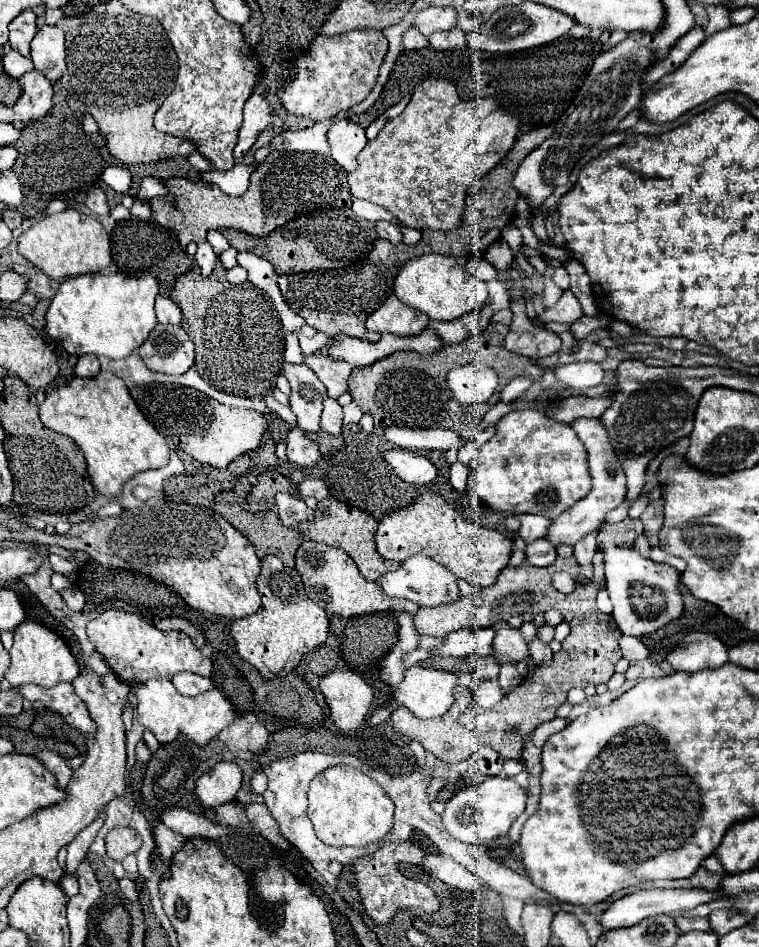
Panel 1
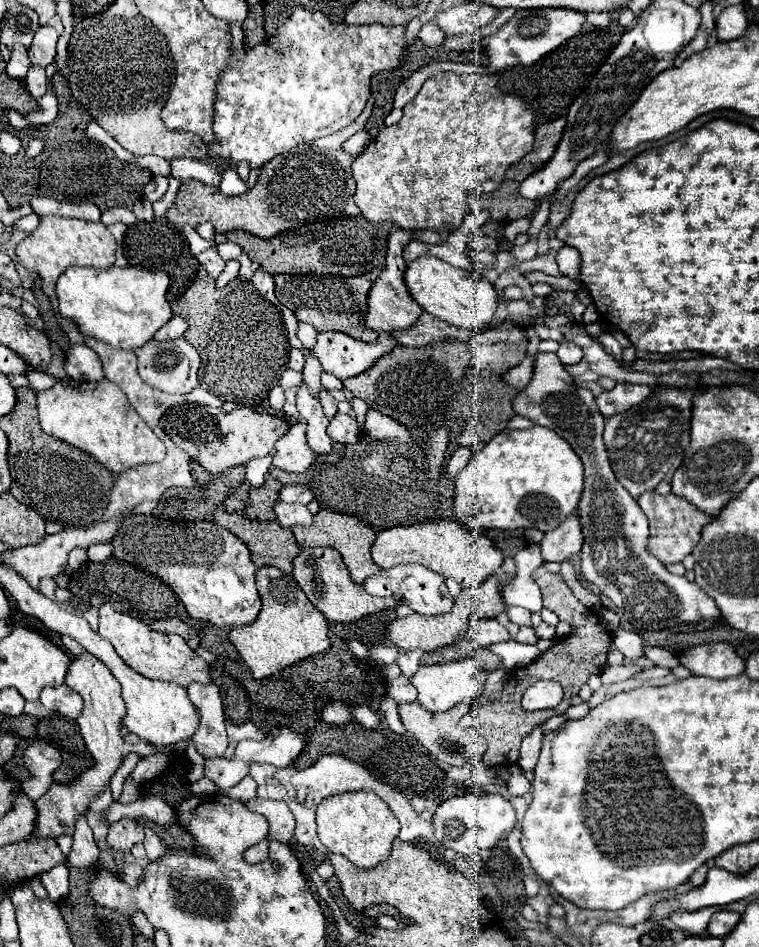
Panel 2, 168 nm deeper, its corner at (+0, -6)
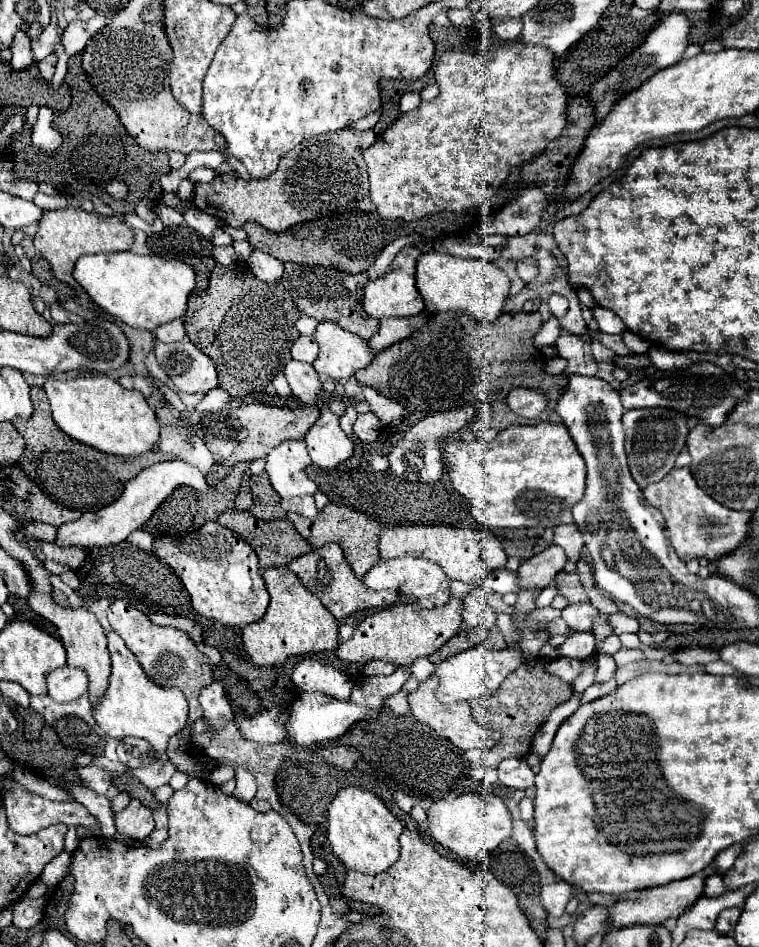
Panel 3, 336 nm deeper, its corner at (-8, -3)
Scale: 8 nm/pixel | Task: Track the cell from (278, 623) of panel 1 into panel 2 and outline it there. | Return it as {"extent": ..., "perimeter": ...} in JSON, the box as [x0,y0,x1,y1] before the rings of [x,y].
{"extent":[238,605,331,677],"perimeter":[[[262,605],[254,623],[238,627],[238,653],[254,677],[270,677],[306,657],[324,653],[331,644],[328,625],[314,605]]]}

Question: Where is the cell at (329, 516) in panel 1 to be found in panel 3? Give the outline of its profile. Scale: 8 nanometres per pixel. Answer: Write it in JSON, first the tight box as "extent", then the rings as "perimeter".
{"extent":[290,504,382,580],"perimeter":[[[326,504],[324,510],[320,510],[320,514],[318,514],[318,518],[314,522],[308,520],[308,518],[300,518],[296,514],[290,514],[290,518],[296,524],[300,534],[334,534],[334,542],[336,544],[340,542],[340,546],[342,546],[342,550],[346,554],[346,560],[350,562],[354,574],[360,580],[380,560],[380,554],[378,554],[378,534],[380,534],[382,526],[376,520],[370,520],[362,512],[344,508],[344,506],[336,506],[336,504]]]}

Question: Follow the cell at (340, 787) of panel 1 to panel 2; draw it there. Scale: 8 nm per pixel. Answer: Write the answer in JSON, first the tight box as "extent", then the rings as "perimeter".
{"extent":[316,791,398,869],"perimeter":[[[350,791],[332,795],[320,803],[316,811],[318,837],[332,851],[344,855],[360,869],[370,869],[388,859],[392,841],[398,837],[398,819],[390,813],[388,805],[370,791]]]}

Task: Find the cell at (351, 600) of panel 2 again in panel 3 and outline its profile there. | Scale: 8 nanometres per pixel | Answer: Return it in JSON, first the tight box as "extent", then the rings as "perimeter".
{"extent":[292,544,398,618],"perimeter":[[[326,544],[318,550],[312,550],[310,554],[304,554],[300,558],[296,558],[292,562],[292,572],[298,574],[298,578],[302,580],[302,584],[322,600],[322,604],[338,618],[346,618],[352,612],[358,610],[366,610],[366,608],[388,608],[392,604],[398,602],[398,594],[392,590],[382,590],[382,592],[374,592],[368,590],[362,580],[358,580],[350,568],[350,564],[344,558],[344,552],[338,544]]]}

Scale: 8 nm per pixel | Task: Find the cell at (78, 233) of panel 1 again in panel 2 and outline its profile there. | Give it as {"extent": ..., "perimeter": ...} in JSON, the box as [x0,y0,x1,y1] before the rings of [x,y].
{"extent":[16,217,116,297],"perimeter":[[[42,217],[36,231],[32,231],[18,247],[16,255],[28,271],[36,271],[42,279],[42,291],[48,297],[54,297],[54,287],[58,277],[70,267],[112,267],[116,257],[116,239],[102,223],[92,223],[84,219],[68,217]]]}

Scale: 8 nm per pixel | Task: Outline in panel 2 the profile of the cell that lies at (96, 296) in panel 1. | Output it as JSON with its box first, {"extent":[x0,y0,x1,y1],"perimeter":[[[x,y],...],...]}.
{"extent":[56,267,172,349],"perimeter":[[[72,267],[60,275],[56,297],[60,313],[66,319],[72,319],[84,335],[92,335],[118,349],[138,349],[172,317],[172,309],[166,301],[168,287],[170,277],[162,269]]]}

